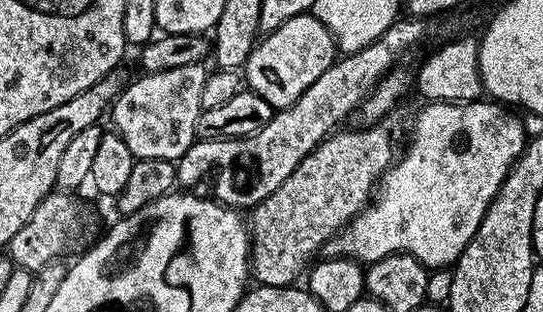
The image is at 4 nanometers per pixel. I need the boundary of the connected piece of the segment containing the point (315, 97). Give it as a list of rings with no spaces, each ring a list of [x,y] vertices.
[[[423,17],[396,19],[377,41],[365,45],[365,49],[353,51],[336,58],[335,64],[293,105],[276,110],[274,117],[257,133],[243,139],[199,139],[177,160],[177,183],[183,189],[195,189],[198,183],[208,179],[214,198],[226,207],[254,209],[289,173],[301,165],[301,161],[318,143],[336,130],[347,113],[358,108],[375,86],[427,35],[428,20]]]

